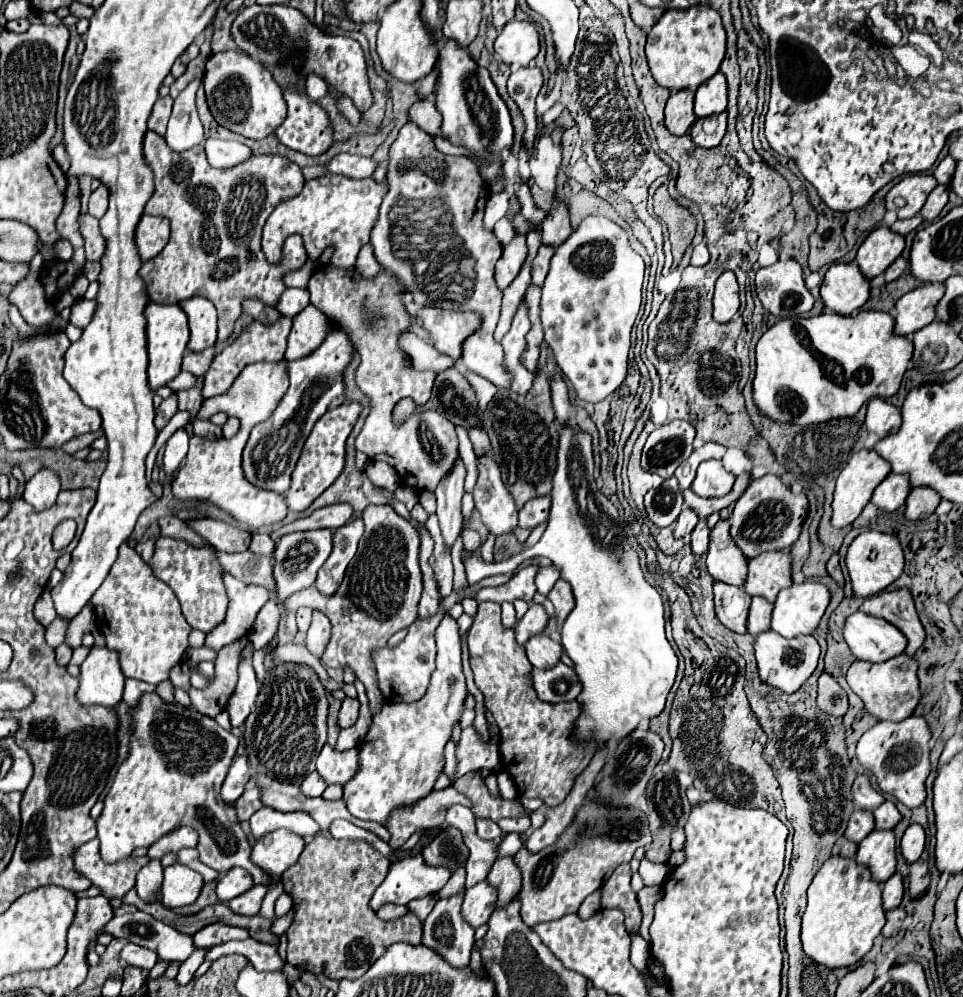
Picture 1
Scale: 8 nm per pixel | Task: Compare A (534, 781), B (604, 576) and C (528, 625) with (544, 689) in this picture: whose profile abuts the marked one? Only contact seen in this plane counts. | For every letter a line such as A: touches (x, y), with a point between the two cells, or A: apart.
A: touches (539, 698)
B: touches (578, 682)
C: apart

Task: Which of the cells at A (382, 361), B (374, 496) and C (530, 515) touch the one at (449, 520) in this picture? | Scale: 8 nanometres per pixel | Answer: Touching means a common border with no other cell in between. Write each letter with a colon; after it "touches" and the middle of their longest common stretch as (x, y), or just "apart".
A: touches (447, 474)
B: apart
C: apart

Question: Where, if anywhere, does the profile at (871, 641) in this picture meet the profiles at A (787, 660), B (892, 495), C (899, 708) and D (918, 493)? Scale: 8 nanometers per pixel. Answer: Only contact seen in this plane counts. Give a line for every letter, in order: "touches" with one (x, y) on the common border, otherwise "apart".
A: apart
B: apart
C: touches (879, 662)
D: apart

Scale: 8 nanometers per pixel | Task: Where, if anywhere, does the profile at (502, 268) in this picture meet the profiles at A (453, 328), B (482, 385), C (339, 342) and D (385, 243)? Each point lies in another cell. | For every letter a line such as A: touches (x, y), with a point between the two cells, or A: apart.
A: apart
B: apart
C: apart
D: touches (494, 269)

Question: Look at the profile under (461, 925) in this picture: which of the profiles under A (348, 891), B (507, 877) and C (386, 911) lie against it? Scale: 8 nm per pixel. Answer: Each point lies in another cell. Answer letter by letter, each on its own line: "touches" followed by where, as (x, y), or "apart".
A: touches (422, 932)
B: apart
C: apart

